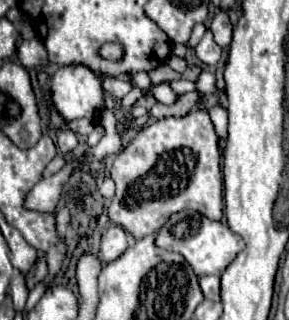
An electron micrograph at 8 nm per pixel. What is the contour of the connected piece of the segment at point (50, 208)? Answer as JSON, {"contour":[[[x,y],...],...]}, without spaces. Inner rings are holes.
{"contour":[[[71,163],[67,167],[63,167],[59,173],[55,173],[49,179],[41,179],[25,197],[23,207],[29,211],[39,211],[39,213],[53,213],[59,197],[61,197],[61,187],[63,183],[69,179],[69,175],[73,173],[73,169],[77,167],[77,163]]]}

